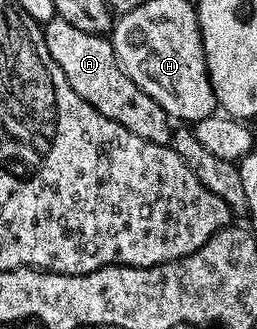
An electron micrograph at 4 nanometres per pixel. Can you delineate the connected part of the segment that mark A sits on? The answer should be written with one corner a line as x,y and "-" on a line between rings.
57,17
44,24
44,34
48,53
52,53
52,61
64,69
64,77
68,77
68,85
88,101
104,117
124,125
136,137
144,137
144,141
169,144
172,139
172,120
164,108
144,89
140,89
120,69
114,56
114,46
110,44
106,35
84,33
84,29
76,29
76,25
68,25
68,21

